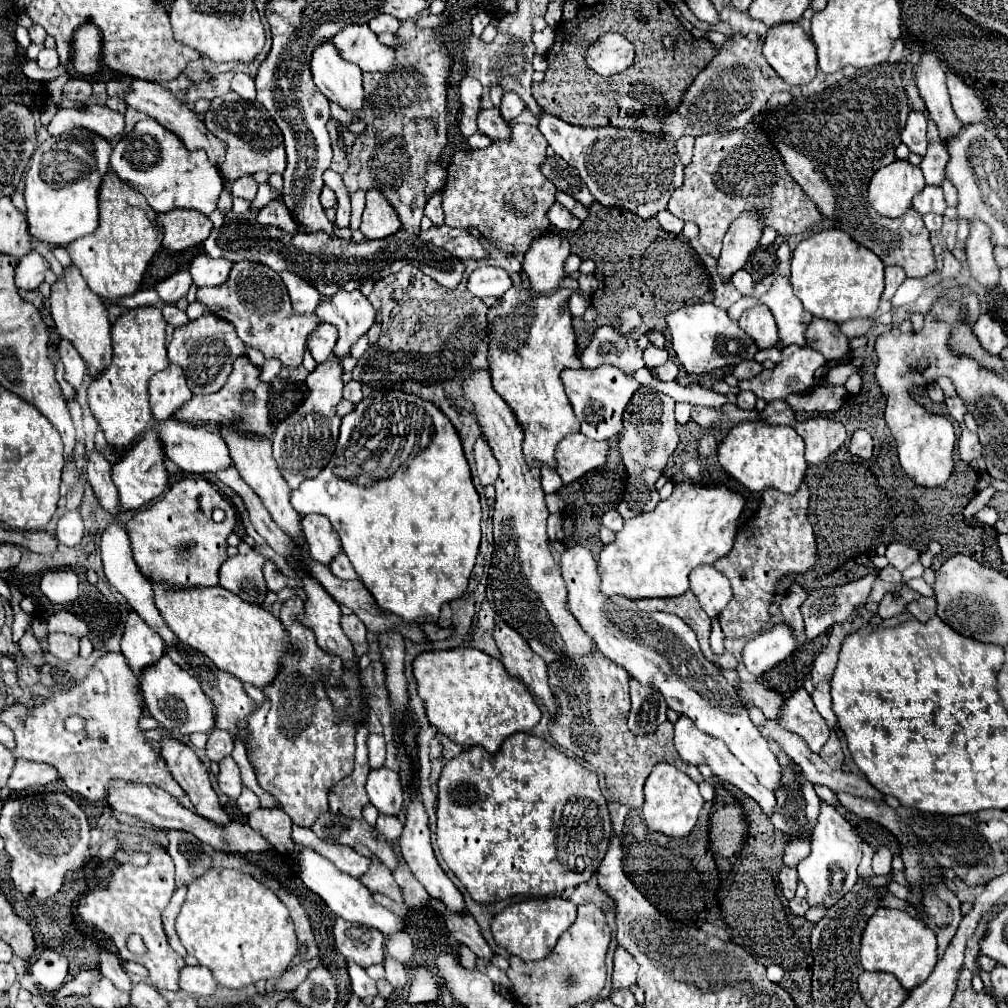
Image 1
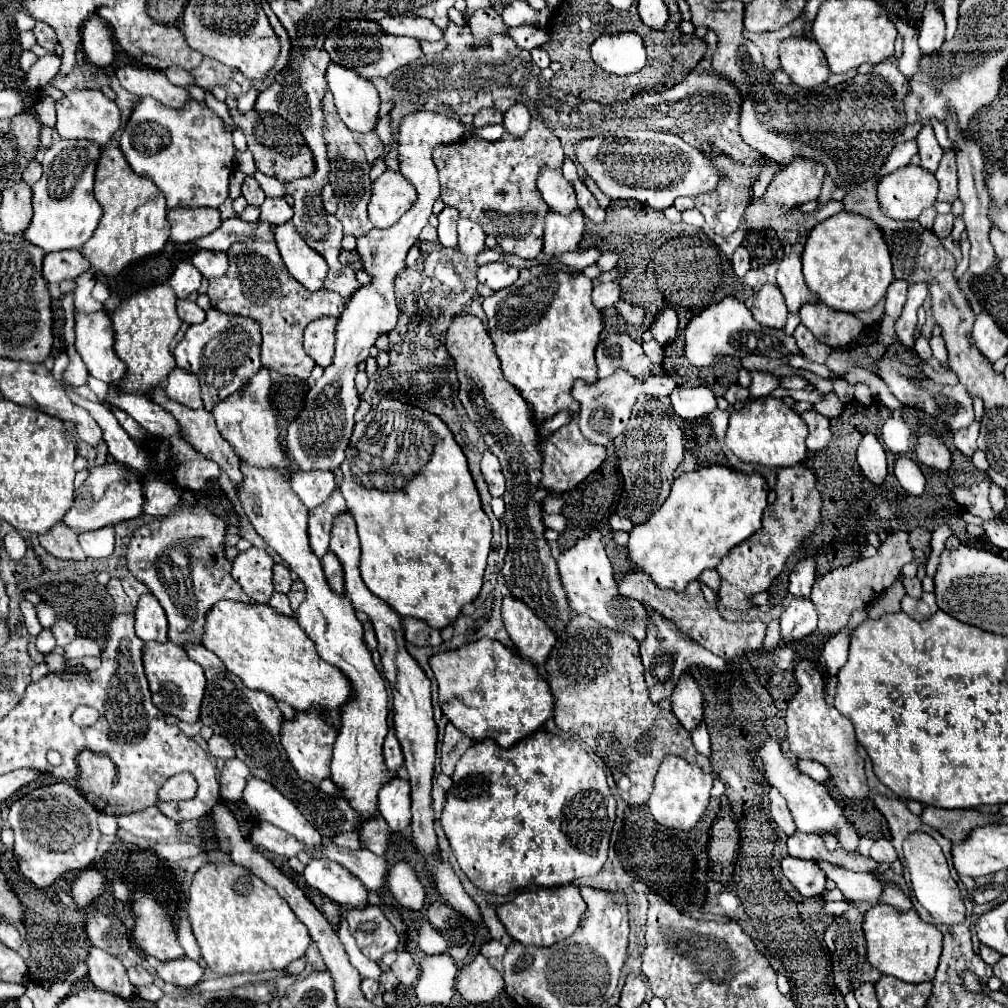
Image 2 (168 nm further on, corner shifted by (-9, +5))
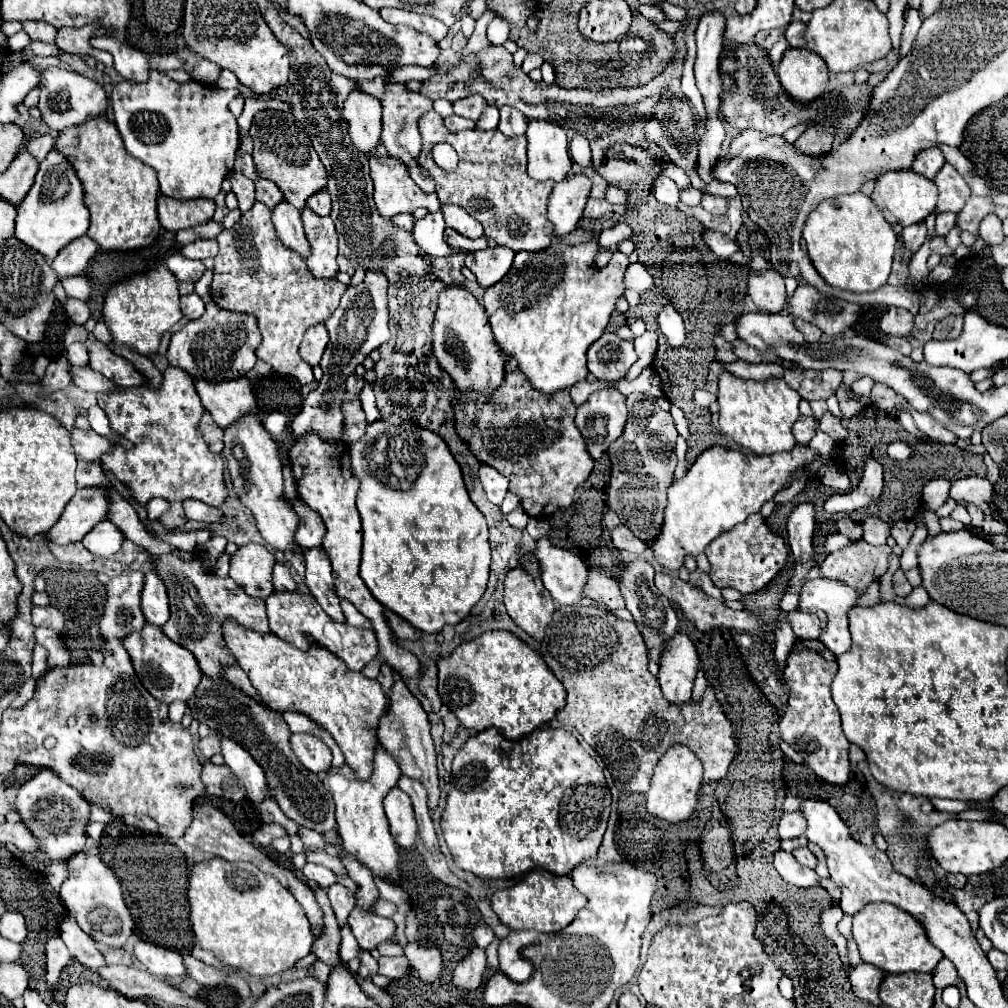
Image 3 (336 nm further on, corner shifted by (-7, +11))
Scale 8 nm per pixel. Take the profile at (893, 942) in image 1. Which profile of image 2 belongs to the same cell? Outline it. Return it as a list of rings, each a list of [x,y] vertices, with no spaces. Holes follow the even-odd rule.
[[[878,904],[864,916],[864,936],[868,962],[882,974],[896,976],[904,982],[928,982],[934,978],[942,954],[942,934],[934,924],[924,922],[916,910],[900,912],[894,906]]]

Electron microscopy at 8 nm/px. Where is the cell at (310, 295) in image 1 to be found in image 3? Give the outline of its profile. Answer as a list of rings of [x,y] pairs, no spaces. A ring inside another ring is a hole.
[[[282,200],[280,204],[276,204],[272,208],[272,222],[276,226],[276,232],[280,236],[280,240],[296,250],[302,258],[306,258],[310,254],[310,246],[302,228],[302,218],[300,218],[300,210],[296,206],[292,206],[288,200]]]

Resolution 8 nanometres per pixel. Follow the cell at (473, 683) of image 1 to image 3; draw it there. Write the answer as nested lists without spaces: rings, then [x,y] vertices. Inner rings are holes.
[[[486,632],[470,642],[462,642],[448,658],[438,660],[438,694],[466,728],[480,732],[494,726],[508,740],[520,740],[552,722],[556,712],[566,704],[564,684],[554,676],[540,652],[510,632]]]

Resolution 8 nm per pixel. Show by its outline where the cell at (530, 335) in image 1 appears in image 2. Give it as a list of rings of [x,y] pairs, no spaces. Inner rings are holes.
[[[546,264],[530,270],[520,270],[516,286],[512,284],[484,298],[482,306],[488,316],[488,328],[490,328],[490,338],[494,340],[496,356],[502,362],[502,374],[512,386],[518,388],[520,396],[530,404],[534,418],[538,422],[550,420],[560,410],[578,414],[580,404],[570,396],[572,382],[582,379],[592,384],[598,379],[594,348],[602,332],[602,314],[598,308],[594,308],[590,292],[592,292],[592,282],[584,274],[570,274]]]

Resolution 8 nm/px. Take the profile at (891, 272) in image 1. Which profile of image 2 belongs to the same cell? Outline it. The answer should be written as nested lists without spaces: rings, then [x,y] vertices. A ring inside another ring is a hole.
[[[894,280],[892,286],[888,288],[886,294],[886,314],[890,318],[898,318],[904,302],[906,302],[906,290],[908,290],[908,282],[906,280]]]

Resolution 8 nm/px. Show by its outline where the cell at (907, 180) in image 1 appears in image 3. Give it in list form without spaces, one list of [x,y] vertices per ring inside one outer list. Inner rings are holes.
[[[912,170],[904,172],[886,172],[876,180],[872,200],[876,206],[882,210],[884,218],[892,226],[910,226],[910,224],[922,224],[926,218],[936,210],[936,198],[938,198],[938,188],[932,180],[918,176]]]

